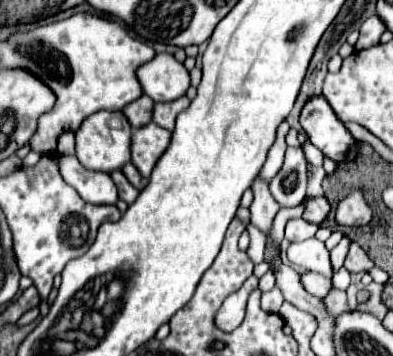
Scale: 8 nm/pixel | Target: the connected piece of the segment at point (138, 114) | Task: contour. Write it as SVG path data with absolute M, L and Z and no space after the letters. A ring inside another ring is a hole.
M142 95L140 99L134 101L134 105L126 105L122 113L128 117L128 121L134 129L140 129L152 121L152 109L154 109L154 101L150 101L150 97Z

